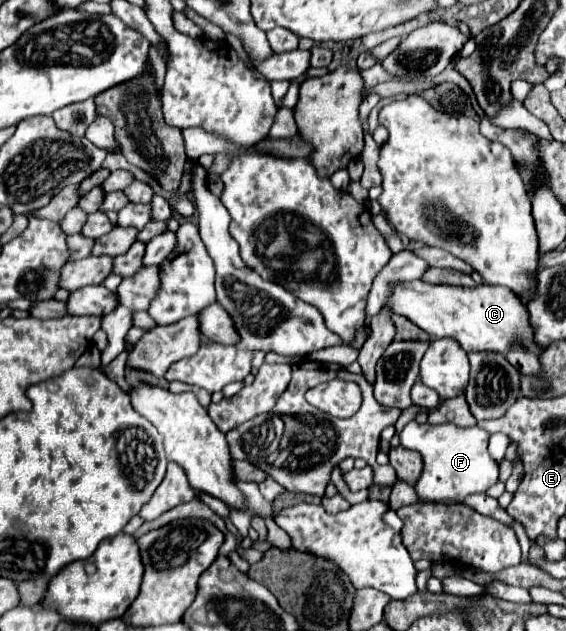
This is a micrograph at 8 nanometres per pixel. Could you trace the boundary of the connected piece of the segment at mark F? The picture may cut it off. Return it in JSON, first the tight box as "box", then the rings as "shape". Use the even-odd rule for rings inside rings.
{"box":[401,423,499,503],"shape":[[[407,423],[401,431],[401,445],[405,449],[415,449],[423,457],[423,471],[415,483],[417,497],[423,503],[443,503],[449,499],[455,503],[463,503],[465,497],[473,493],[485,493],[491,485],[495,485],[499,481],[499,465],[487,451],[487,439],[489,433],[479,429],[477,425],[457,427],[451,423]]]}

